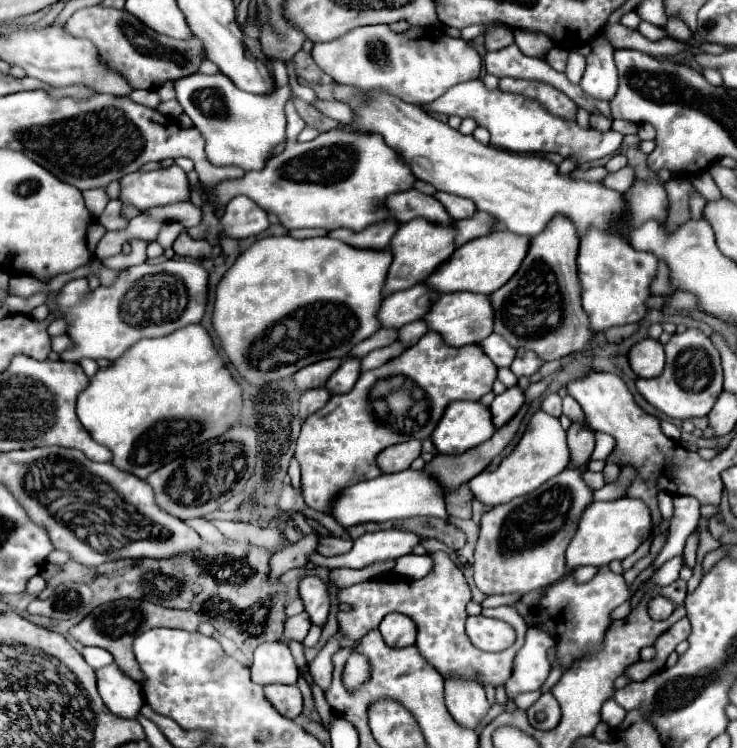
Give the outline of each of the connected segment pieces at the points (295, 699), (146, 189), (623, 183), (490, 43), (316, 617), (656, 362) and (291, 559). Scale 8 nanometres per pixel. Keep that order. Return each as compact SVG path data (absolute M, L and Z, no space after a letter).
M270 684L264 686L266 698L274 704L274 708L286 716L286 718L296 718L302 712L302 694L298 686L282 686L282 684Z
M176 164L170 168L158 168L144 174L126 174L120 180L120 184L120 200L126 200L140 210L190 200L188 176Z
M624 166L622 170L618 170L618 172L614 172L614 174L608 174L606 180L604 180L604 184L606 184L608 188L620 190L620 192L628 190L634 182L636 182L636 172L634 172L632 166Z
M504 26L500 30L488 32L486 38L484 38L484 46L486 46L488 52L490 50L500 50L500 48L510 46L510 44L514 44L514 34L512 34L512 30L508 30Z
M314 574L304 576L300 580L298 592L300 592L300 598L304 602L306 612L310 614L312 624L324 626L324 620L328 618L328 612L330 612L330 590L332 590L330 582L322 580Z
M646 338L630 348L628 362L632 370L638 374L638 378L656 378L664 370L666 362L664 346L658 340Z
M308 534L304 536L300 542L296 544L290 544L288 548L276 552L272 558L270 558L270 570L268 570L268 582L280 578L284 572L292 570L292 568L298 568L298 566L304 566L308 560L308 554L316 550L316 544L318 544L318 534Z

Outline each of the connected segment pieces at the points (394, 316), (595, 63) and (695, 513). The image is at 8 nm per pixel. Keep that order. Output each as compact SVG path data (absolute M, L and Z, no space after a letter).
M416 284L414 288L394 292L388 298L384 298L378 310L378 322L382 328L400 330L404 324L420 320L430 308L432 300L436 298L438 294L428 290L428 286L424 284Z
M604 34L592 38L590 46L592 52L586 58L586 72L580 80L580 86L588 96L610 102L618 90L618 72L612 58L614 48Z
M674 496L674 514L670 518L670 530L658 556L652 560L654 568L660 568L666 560L680 556L688 536L694 532L700 520L700 502L694 496Z

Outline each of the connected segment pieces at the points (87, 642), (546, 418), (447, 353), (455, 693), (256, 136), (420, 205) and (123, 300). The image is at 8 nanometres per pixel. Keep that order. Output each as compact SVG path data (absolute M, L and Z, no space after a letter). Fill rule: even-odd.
M122 598L118 602L106 602L100 608L96 608L96 612L88 614L80 624L70 628L70 636L76 638L78 642L82 642L84 646L98 646L98 648L108 650L124 674L128 674L132 680L142 680L140 666L138 666L134 652L132 652L134 638L150 628L160 628L160 626L196 632L198 624L200 624L200 616L194 614L194 610L170 610L170 608L152 604L152 602Z
M536 410L520 442L500 462L500 466L494 472L482 472L480 476L474 476L468 482L468 486L480 502L484 502L486 506L498 506L510 502L516 496L534 492L538 486L542 486L542 482L560 474L568 464L570 464L570 448L566 446L566 430L560 426L560 420L554 418L552 414Z
M426 332L414 346L402 352L398 358L392 358L376 370L360 374L358 382L348 394L338 394L328 400L328 404L316 414L308 416L302 424L300 436L296 440L294 458L302 470L302 496L306 504L314 510L328 512L330 500L346 486L352 486L362 480L380 476L376 468L376 454L388 446L408 442L408 440L426 440L436 428L444 408L454 400L480 400L492 390L496 380L496 366L492 364L478 344L470 346L448 346L442 342L440 334ZM402 374L410 378L418 388L418 398L406 408L406 416L400 418L380 418L370 412L368 394L376 380Z
M450 678L446 680L446 708L460 726L476 728L490 704L478 682L470 682L470 678Z
M192 74L186 78L176 80L176 100L180 102L180 106L184 108L184 112L192 118L194 126L200 130L204 142L206 142L206 156L210 162L214 162L216 166L238 166L244 172L250 170L262 170L262 164L266 164L272 158L274 148L286 140L284 130L286 130L286 114L284 114L284 104L290 100L292 90L290 86L282 86L278 88L274 94L270 96L256 96L250 92L244 92L240 88L234 86L234 82L230 78L226 78L224 74L214 74L214 76L206 76L206 74Z
M406 190L392 194L388 200L388 210L394 214L398 222L410 222L414 218L426 218L432 224L438 226L450 226L452 218L434 196L426 196L418 190Z
M166 260L162 264L138 264L122 270L110 286L98 286L96 290L88 288L86 278L76 278L56 294L56 310L66 320L66 334L74 342L66 354L60 354L60 360L78 362L80 358L106 358L116 360L126 348L136 344L142 338L156 338L176 332L188 324L198 324L206 310L206 294L208 294L208 272L194 262L188 260Z

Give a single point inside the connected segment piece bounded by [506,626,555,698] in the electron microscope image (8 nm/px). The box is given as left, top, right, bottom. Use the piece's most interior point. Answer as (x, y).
(531, 666)

